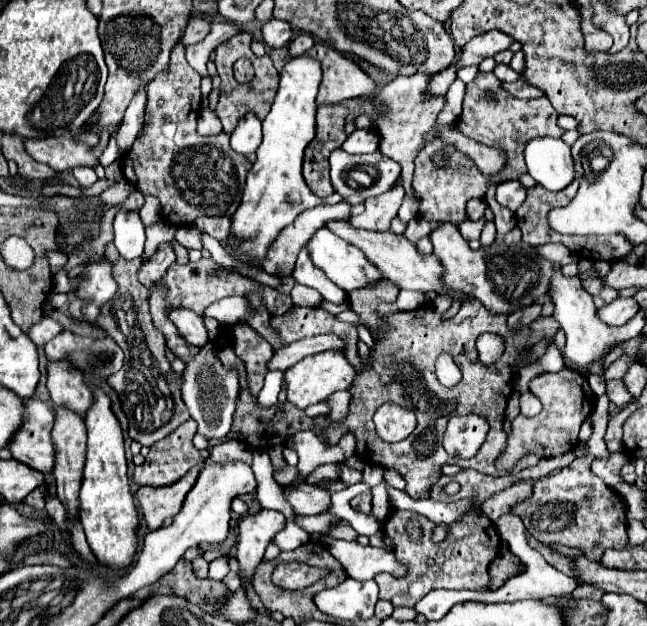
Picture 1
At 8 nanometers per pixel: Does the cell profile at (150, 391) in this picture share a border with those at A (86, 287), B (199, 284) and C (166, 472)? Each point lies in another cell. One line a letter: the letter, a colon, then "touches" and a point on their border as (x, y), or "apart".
A: touches (114, 292)
B: touches (153, 321)
C: touches (170, 432)

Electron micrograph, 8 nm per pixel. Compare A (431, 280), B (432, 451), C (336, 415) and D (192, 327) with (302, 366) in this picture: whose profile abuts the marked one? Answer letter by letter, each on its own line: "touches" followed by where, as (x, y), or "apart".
A: apart
B: touches (354, 378)
C: touches (335, 391)
D: apart

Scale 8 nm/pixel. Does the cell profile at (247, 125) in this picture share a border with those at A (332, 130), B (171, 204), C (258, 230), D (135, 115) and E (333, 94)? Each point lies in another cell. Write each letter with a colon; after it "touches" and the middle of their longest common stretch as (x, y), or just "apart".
A: apart
B: touches (233, 148)
C: touches (262, 136)
D: apart
E: apart

